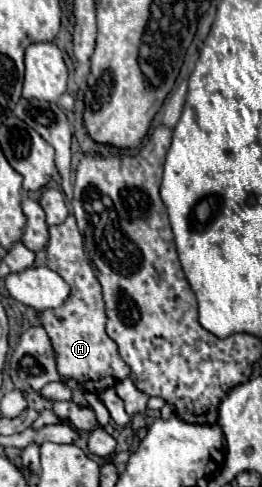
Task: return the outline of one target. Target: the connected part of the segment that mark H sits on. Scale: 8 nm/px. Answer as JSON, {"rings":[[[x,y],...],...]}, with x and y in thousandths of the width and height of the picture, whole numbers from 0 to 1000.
{"rings":[[[275,437],[229,462],[183,466],[176,544],[221,565],[237,565],[237,573],[267,585],[267,606],[229,630],[145,639],[145,655],[198,700],[221,770],[244,782],[252,778],[298,782],[298,795],[328,807],[382,811],[397,799],[481,778],[496,770],[496,754],[466,741],[466,733],[450,729],[443,704],[397,680],[405,639],[397,639],[382,581],[359,565],[359,552],[321,532],[313,503],[321,495]]]}

